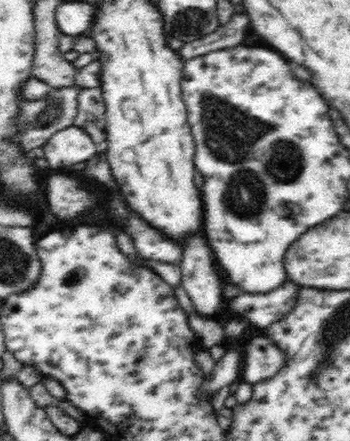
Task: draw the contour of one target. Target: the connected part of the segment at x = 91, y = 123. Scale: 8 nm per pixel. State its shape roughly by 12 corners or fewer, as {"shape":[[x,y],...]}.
{"shape":[[81,88],[73,126],[106,142],[100,88]]}

